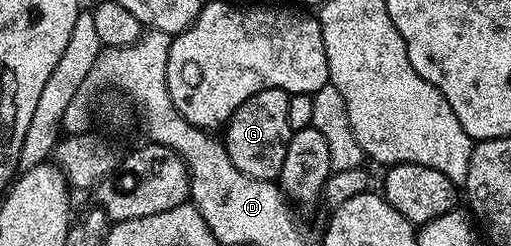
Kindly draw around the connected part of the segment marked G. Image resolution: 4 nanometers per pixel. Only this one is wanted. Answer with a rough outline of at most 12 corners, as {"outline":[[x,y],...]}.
{"outline":[[290,91],[255,92],[223,127],[227,156],[255,180],[280,179],[294,130]]}

